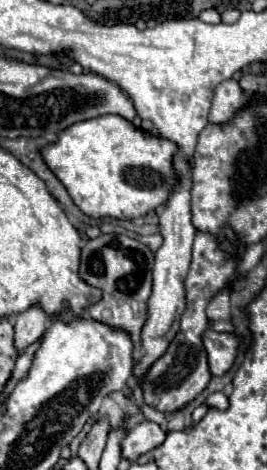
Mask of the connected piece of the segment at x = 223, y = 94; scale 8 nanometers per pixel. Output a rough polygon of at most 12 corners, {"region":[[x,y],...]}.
{"region":[[235,79],[215,91],[209,121],[227,123],[251,101]]}

